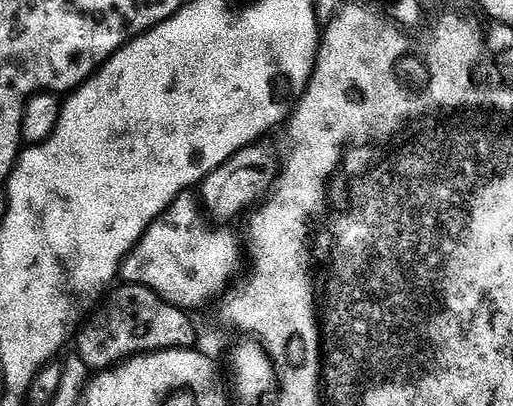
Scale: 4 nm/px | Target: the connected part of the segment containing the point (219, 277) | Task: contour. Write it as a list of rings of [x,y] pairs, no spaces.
[[[195,194],[179,195],[164,214],[149,225],[135,249],[124,260],[123,282],[149,287],[167,303],[185,309],[200,307],[212,298],[215,300],[224,293],[224,289],[226,291],[229,288],[242,267],[241,244],[239,247],[235,237],[228,231],[231,230],[210,225],[202,214],[201,204]]]

